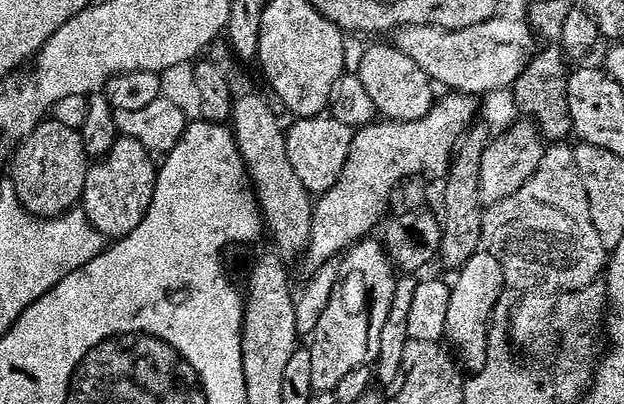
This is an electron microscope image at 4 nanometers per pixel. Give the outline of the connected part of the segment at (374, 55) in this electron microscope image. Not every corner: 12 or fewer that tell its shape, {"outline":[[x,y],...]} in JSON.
{"outline":[[394,43],[359,56],[361,86],[380,117],[416,120],[433,81]]}

